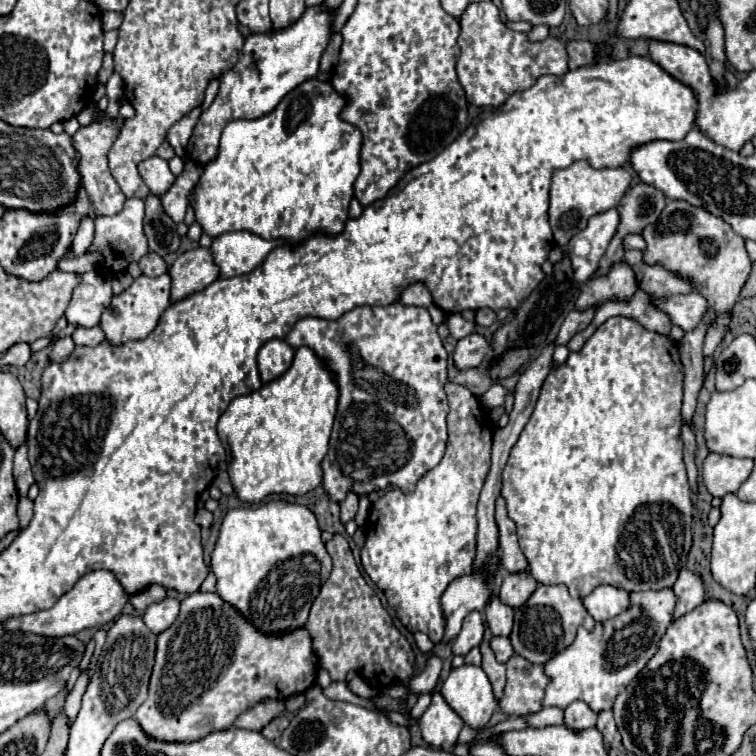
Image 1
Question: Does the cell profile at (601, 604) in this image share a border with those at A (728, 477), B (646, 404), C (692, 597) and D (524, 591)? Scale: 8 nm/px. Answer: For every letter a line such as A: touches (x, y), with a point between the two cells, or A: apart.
A: apart
B: touches (609, 585)
C: apart
D: apart

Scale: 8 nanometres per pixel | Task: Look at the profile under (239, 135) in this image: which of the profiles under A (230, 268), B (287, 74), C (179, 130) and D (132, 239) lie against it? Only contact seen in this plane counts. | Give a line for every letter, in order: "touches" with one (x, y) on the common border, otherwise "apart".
A: touches (251, 233)
B: touches (254, 119)
C: apart
D: apart

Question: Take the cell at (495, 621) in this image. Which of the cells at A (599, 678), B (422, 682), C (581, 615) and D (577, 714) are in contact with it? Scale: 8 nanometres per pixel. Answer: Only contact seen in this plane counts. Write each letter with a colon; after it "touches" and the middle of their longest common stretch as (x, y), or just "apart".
A: apart
B: apart
C: touches (513, 623)
D: apart

